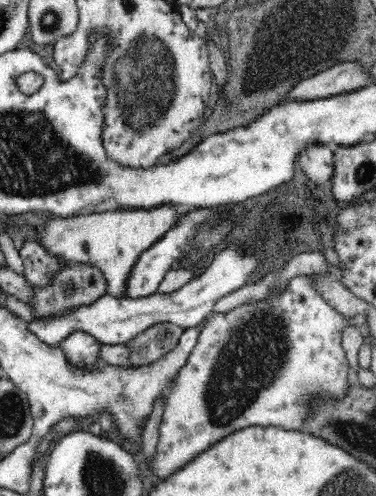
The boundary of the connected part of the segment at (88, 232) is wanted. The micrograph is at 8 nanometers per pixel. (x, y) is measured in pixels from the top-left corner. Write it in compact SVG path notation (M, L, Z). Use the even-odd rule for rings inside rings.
M169 206L150 210L108 211L84 216L59 219L51 218L41 236L51 252L59 254L71 262L89 264L99 270L105 280L104 295L127 298L130 277L135 264L155 241L158 241L174 224L180 211Z

